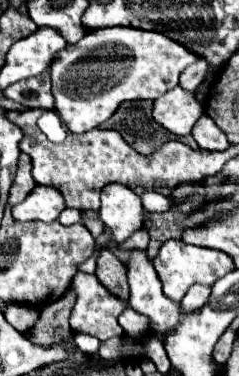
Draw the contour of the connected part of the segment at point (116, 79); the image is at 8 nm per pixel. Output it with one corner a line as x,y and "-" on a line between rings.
130,27
96,29
78,43
66,45
52,65
56,111
72,133
86,133
104,123
122,101
158,99
162,93
168,93
178,85
180,73
200,59
158,31

